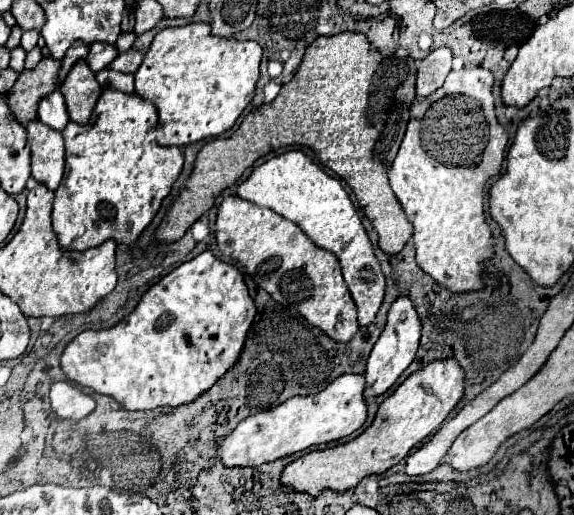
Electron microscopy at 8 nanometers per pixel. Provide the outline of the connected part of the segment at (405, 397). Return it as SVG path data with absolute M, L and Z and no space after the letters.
M438 359L428 363L422 371L412 373L388 399L384 399L372 425L366 431L348 443L324 451L312 451L294 459L284 467L280 483L290 491L318 497L326 489L336 493L348 491L356 487L364 477L388 471L392 465L402 461L416 443L438 429L438 425L460 401L462 389L464 379L456 359Z

